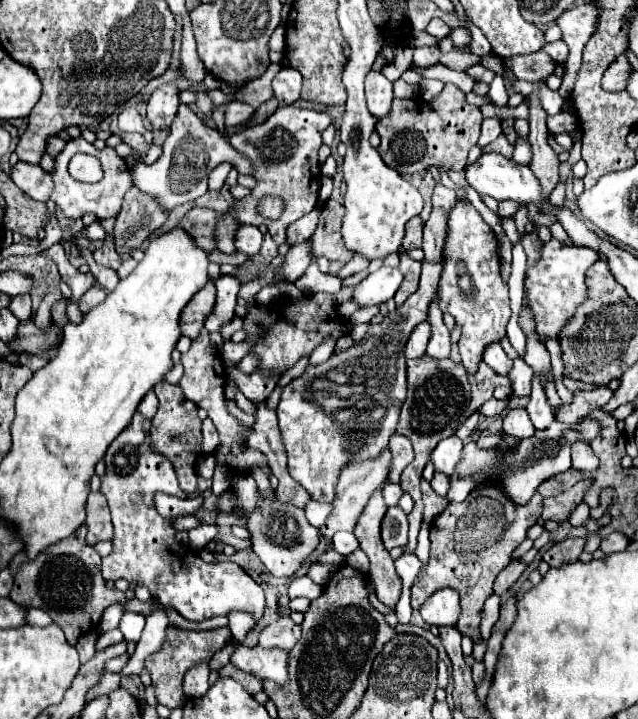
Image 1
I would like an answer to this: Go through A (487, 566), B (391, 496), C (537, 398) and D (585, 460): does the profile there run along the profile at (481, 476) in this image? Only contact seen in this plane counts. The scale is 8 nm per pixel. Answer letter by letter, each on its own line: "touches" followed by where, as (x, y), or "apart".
A: touches (498, 489)
B: apart
C: touches (547, 427)
D: touches (570, 449)

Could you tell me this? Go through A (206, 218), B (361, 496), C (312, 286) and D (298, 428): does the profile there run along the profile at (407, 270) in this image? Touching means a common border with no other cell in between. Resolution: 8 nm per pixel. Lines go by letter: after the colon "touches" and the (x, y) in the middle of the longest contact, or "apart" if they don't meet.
A: apart
B: apart
C: apart
D: touches (417, 285)

